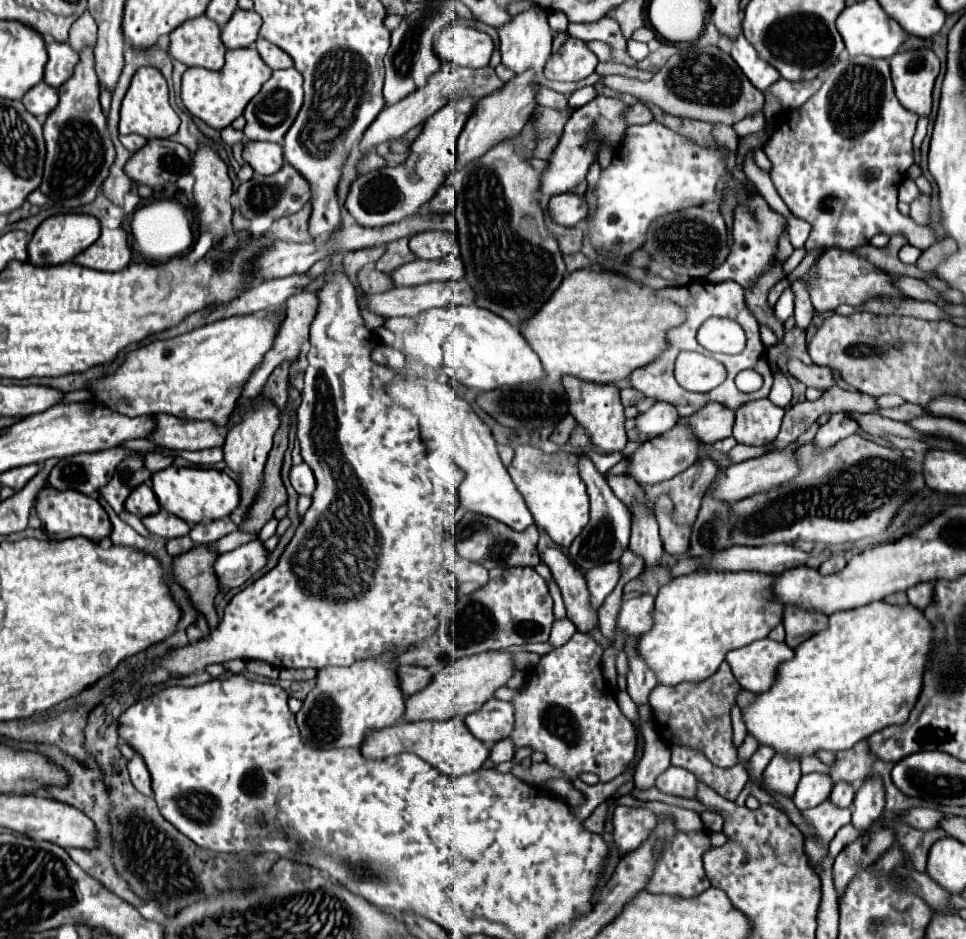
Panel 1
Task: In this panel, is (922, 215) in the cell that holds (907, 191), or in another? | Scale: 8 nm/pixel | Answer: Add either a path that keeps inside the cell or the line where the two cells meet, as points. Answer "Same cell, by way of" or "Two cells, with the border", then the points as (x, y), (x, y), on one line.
Two cells, with the border (910, 205), (914, 202), (914, 199), (917, 199), (918, 195), (921, 195), (922, 193)

